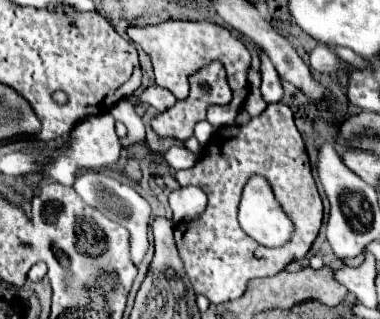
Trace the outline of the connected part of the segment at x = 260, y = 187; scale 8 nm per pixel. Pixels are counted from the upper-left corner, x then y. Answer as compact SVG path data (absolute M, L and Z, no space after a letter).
M254 176L242 192L238 222L242 230L262 246L282 246L292 234L290 218L280 210L272 188L260 176Z

